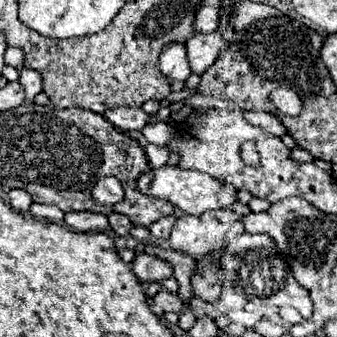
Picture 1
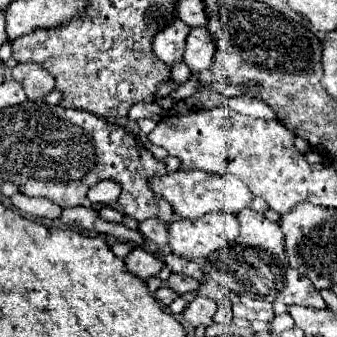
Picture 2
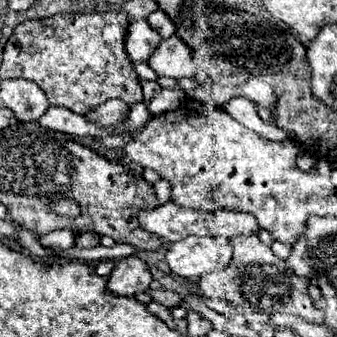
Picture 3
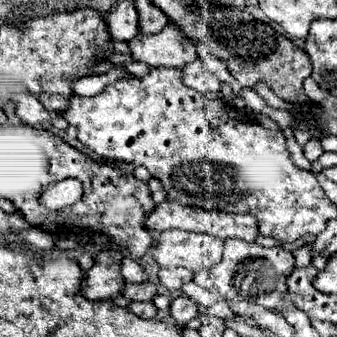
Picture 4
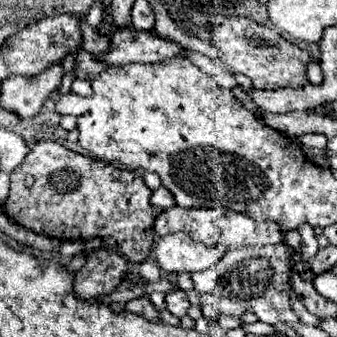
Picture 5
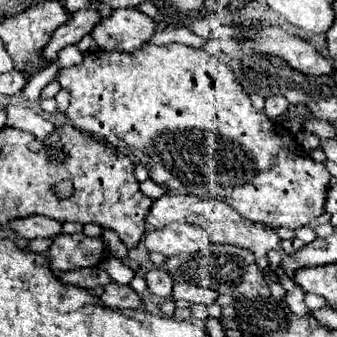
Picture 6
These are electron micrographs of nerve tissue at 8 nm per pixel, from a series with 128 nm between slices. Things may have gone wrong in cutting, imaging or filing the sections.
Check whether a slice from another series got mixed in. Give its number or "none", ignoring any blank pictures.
none

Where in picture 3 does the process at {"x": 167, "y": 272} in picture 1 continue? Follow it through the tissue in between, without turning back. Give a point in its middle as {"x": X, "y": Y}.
{"x": 130, "y": 277}

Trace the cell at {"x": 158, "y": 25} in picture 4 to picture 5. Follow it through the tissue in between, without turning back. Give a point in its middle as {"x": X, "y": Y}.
{"x": 143, "y": 16}

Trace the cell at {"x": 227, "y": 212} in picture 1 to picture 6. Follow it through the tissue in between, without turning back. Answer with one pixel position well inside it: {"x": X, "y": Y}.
{"x": 177, "y": 239}

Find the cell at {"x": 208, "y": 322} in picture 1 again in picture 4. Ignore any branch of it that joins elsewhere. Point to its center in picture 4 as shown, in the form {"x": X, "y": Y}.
{"x": 183, "y": 309}

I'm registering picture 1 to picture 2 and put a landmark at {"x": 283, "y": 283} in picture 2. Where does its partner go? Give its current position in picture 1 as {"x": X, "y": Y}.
{"x": 284, "y": 282}

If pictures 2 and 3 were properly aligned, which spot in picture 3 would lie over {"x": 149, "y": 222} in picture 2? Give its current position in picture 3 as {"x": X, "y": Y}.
{"x": 140, "y": 242}

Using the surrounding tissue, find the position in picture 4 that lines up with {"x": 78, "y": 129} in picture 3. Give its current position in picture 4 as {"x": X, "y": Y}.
{"x": 71, "y": 121}

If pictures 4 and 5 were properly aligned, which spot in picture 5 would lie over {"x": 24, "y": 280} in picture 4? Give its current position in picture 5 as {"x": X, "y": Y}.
{"x": 33, "y": 282}

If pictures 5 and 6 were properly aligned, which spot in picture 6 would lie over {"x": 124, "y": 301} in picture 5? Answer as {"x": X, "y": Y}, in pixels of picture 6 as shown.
{"x": 110, "y": 284}

